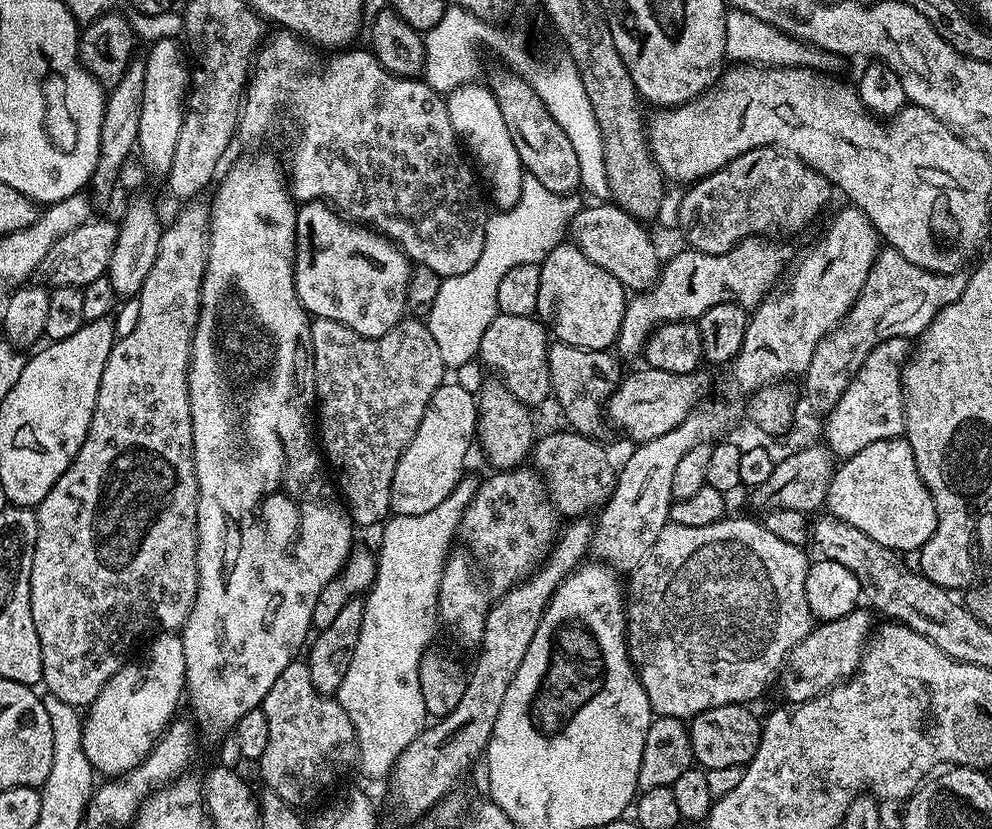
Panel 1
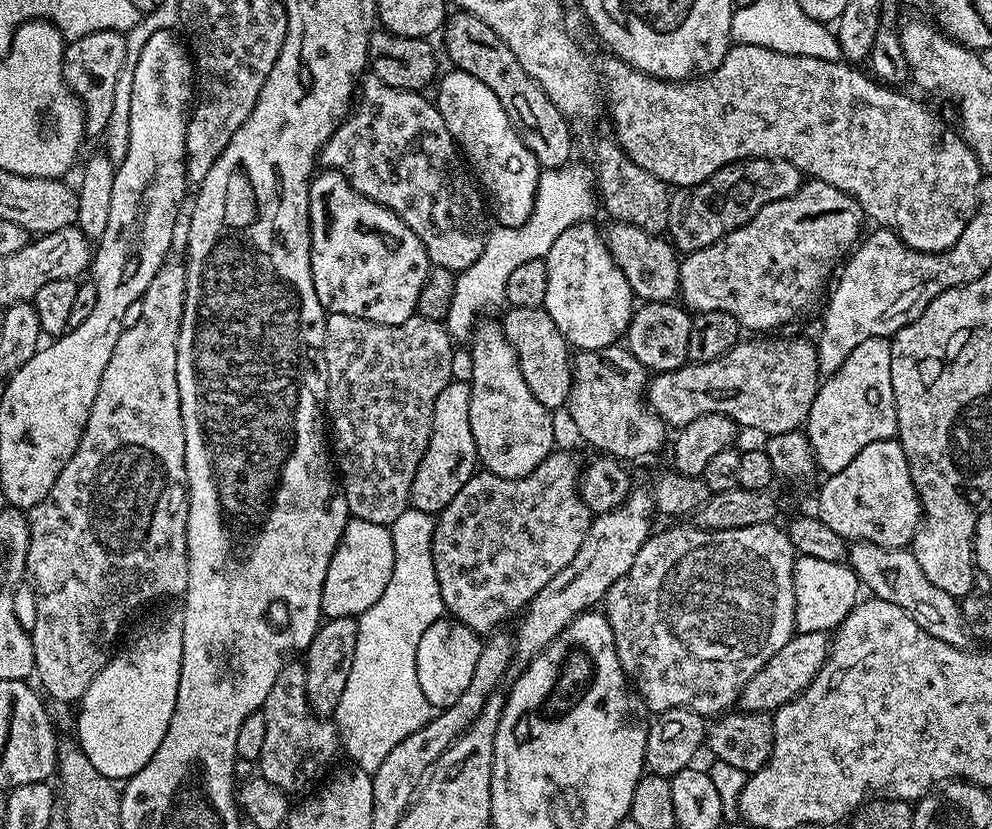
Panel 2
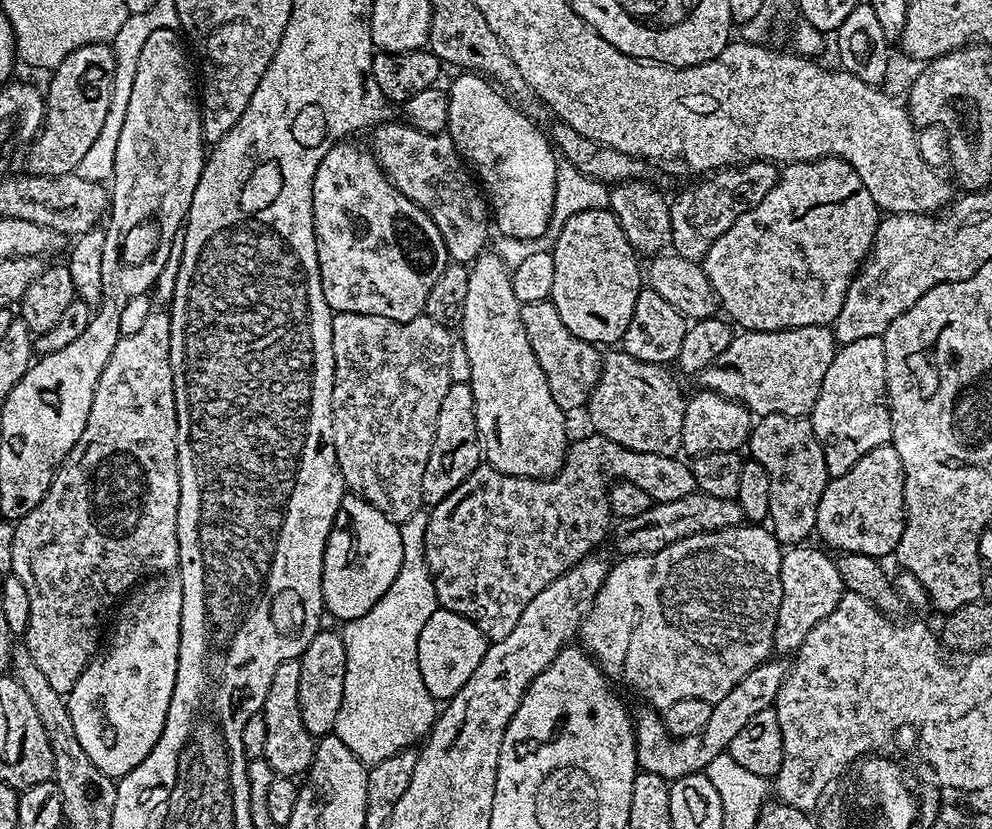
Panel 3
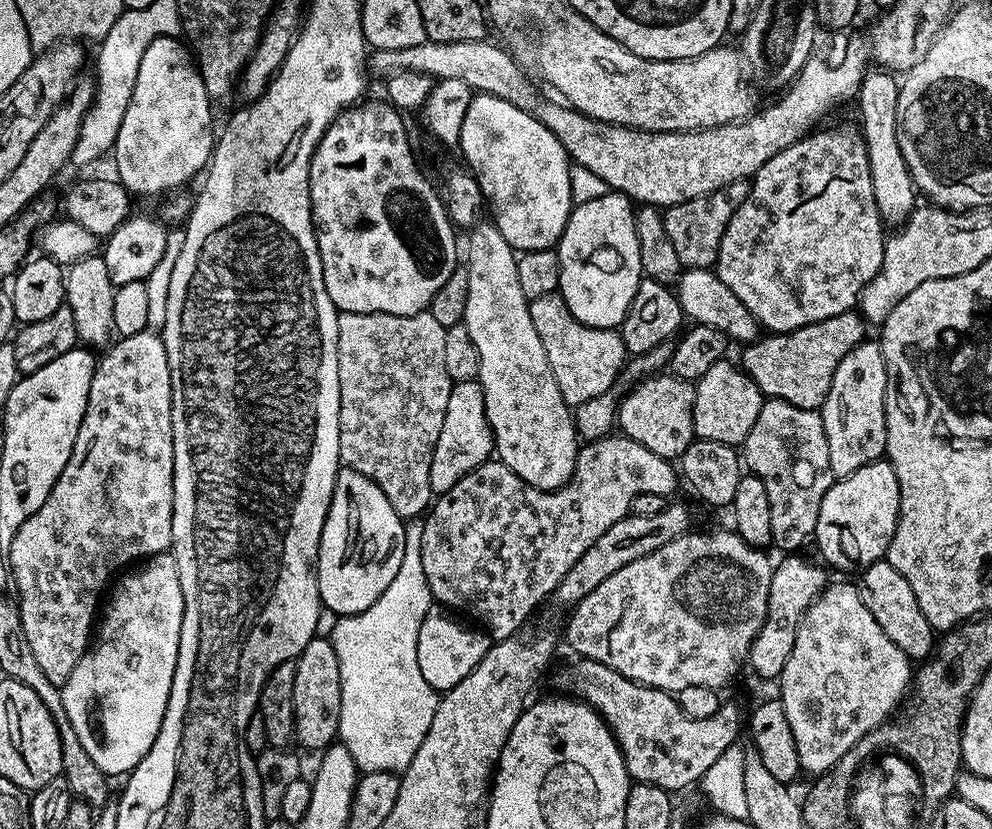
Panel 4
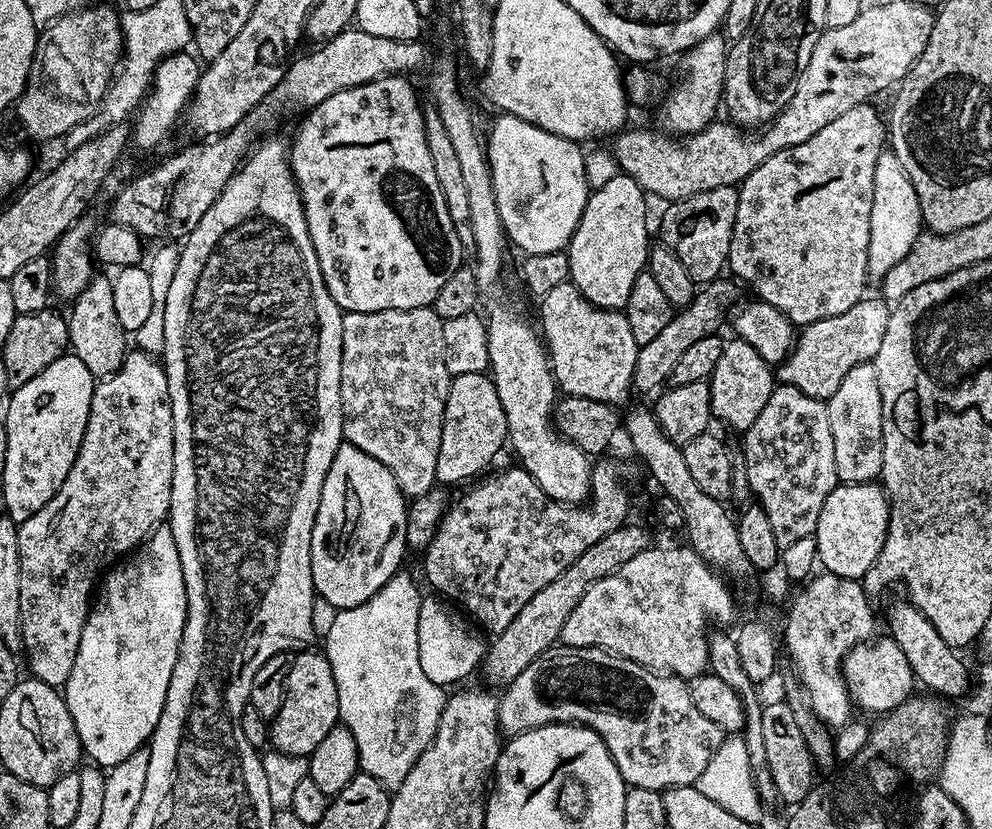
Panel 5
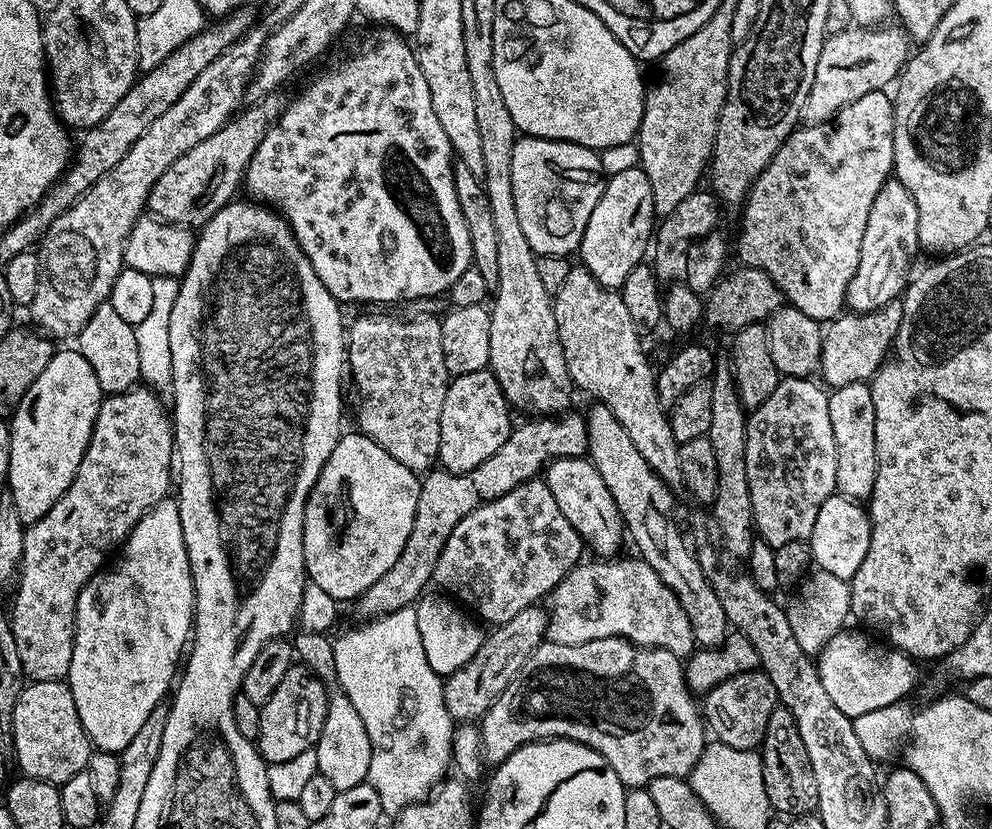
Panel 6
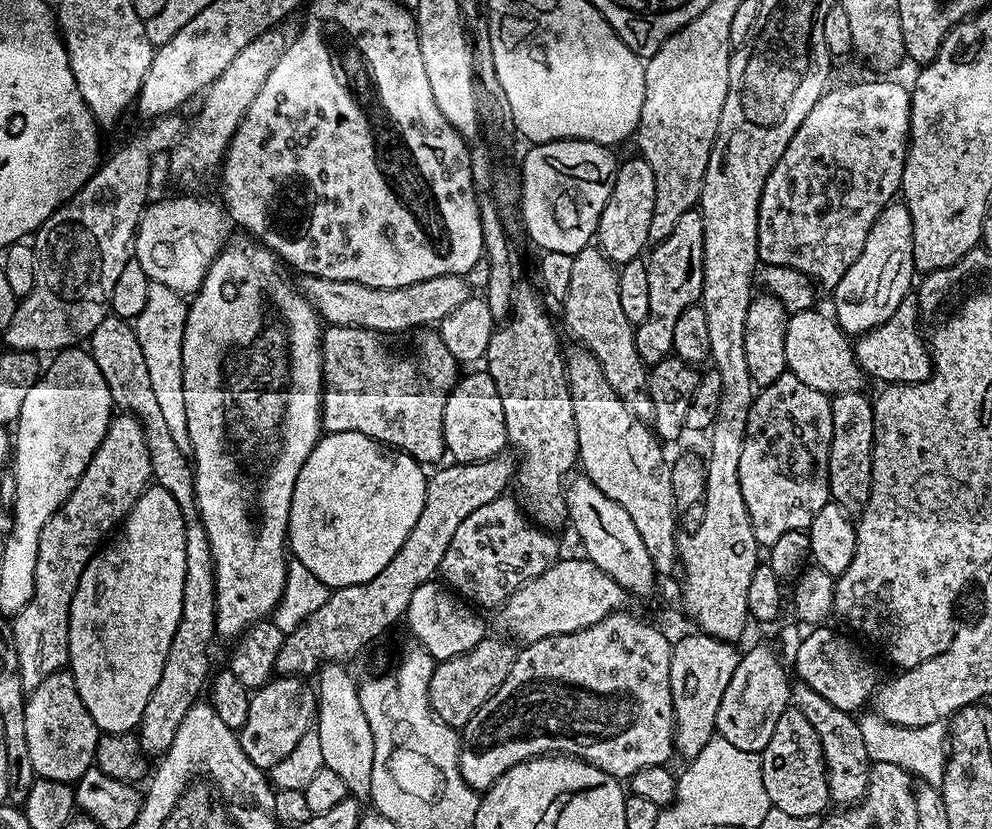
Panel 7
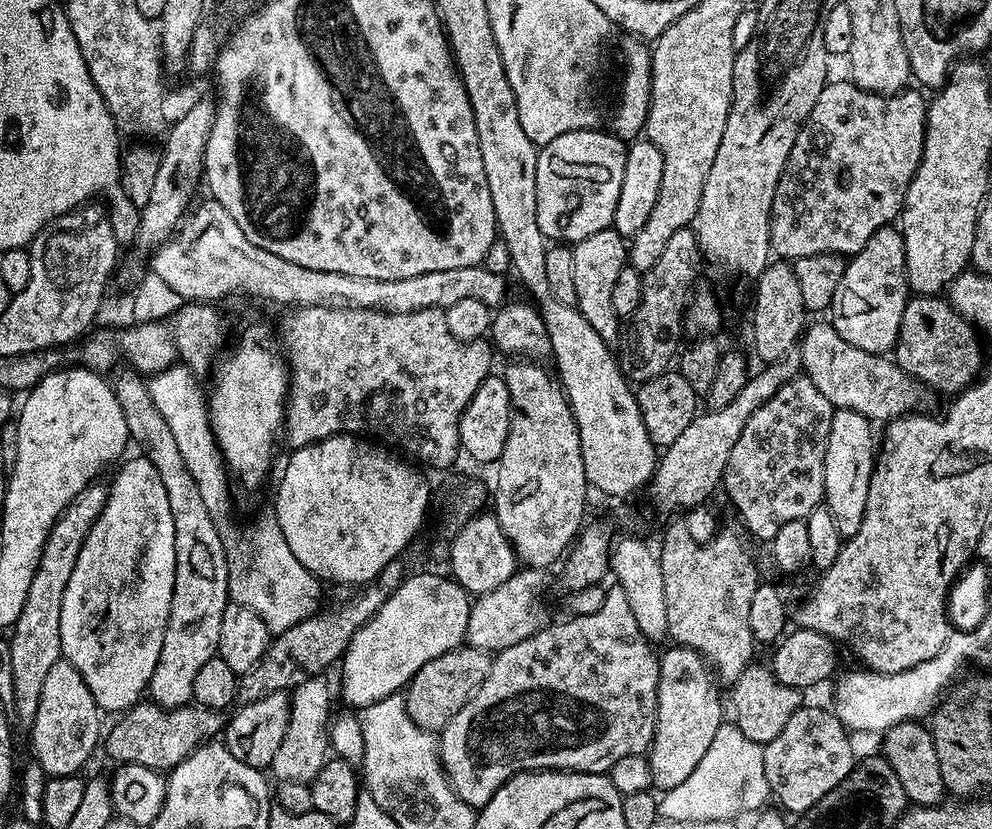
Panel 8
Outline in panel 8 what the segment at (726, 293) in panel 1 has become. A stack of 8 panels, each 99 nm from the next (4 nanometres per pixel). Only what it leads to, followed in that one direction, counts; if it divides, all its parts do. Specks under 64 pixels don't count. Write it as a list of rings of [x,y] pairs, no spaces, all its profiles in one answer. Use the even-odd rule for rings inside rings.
[[[851,79],[825,84],[814,110],[790,146],[790,158],[778,178],[772,203],[772,252],[794,262],[810,254],[834,254],[851,258],[870,242],[880,228],[887,228],[904,208],[904,195],[920,165],[926,134],[929,101],[925,93],[905,90],[892,96],[862,90]]]

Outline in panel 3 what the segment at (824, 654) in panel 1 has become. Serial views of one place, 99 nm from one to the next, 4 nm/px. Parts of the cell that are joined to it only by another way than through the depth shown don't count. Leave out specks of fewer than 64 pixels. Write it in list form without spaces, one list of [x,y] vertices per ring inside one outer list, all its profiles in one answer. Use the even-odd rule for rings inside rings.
[[[769,658],[760,664],[726,698],[722,698],[718,703],[712,705],[710,722],[698,734],[681,736],[679,738],[672,736],[664,725],[661,713],[656,710],[647,710],[634,720],[636,730],[636,762],[643,771],[650,774],[658,774],[666,781],[677,780],[686,774],[702,772],[704,767],[714,758],[727,753],[730,742],[734,742],[734,737],[738,735],[738,730],[754,718],[754,714],[762,714],[762,710],[773,707],[778,698],[778,690],[782,682],[788,676],[789,665],[783,664],[780,658]]]

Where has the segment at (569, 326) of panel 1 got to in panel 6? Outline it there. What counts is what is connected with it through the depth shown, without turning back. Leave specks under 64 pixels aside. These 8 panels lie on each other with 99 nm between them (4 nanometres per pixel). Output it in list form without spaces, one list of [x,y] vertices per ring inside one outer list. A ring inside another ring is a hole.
[[[636,167],[608,176],[602,198],[586,222],[582,242],[578,249],[579,263],[603,288],[618,290],[626,282],[630,270],[645,259],[644,251],[649,251],[650,241],[654,236],[654,194],[650,190],[650,178],[646,178],[643,168]]]

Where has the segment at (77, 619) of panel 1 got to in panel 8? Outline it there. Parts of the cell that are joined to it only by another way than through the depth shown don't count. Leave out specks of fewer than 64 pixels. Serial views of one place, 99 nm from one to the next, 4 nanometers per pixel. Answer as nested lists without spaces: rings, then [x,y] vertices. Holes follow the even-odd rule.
[[[100,482],[87,484],[54,522],[44,543],[38,570],[34,570],[34,582],[30,582],[30,590],[26,593],[26,606],[22,606],[22,614],[18,614],[18,622],[11,629],[10,663],[14,670],[14,706],[11,711],[15,723],[17,720],[24,730],[31,729],[38,714],[38,702],[42,702],[42,686],[46,674],[50,674],[50,666],[62,659],[62,594],[66,594],[66,582],[70,582],[70,574],[74,574],[78,550],[82,550],[86,534],[90,534],[94,522],[102,514],[107,497],[105,485]]]

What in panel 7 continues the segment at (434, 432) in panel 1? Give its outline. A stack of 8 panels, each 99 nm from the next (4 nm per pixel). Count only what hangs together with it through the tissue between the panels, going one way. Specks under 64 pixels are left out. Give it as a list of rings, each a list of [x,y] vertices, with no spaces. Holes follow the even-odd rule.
[[[487,370],[472,372],[469,376],[461,375],[446,398],[444,407],[444,447],[447,455],[457,464],[469,464],[479,460],[489,460],[499,452],[505,451],[508,444],[506,434],[506,418],[502,414],[502,398],[498,398],[498,390],[494,386],[494,378],[490,378]]]

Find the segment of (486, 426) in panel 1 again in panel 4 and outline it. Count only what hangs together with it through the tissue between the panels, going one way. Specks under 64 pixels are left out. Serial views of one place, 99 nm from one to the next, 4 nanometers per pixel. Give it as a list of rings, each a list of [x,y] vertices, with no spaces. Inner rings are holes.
[[[477,222],[472,225],[468,236],[468,261],[466,267],[470,278],[470,295],[466,297],[464,325],[478,350],[482,394],[486,402],[486,418],[490,422],[492,443],[495,455],[518,478],[530,486],[544,492],[553,492],[560,488],[574,474],[578,437],[573,409],[562,398],[558,382],[554,382],[554,370],[550,370],[550,358],[542,347],[542,338],[534,330],[534,321],[530,319],[529,300],[522,294],[522,285],[518,282],[517,249],[502,238],[495,222]]]

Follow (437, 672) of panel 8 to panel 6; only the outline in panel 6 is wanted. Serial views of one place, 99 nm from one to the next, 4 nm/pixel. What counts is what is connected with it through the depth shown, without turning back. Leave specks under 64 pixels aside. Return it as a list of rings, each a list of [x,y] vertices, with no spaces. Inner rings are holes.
[[[533,606],[514,614],[510,622],[493,627],[487,633],[474,658],[466,662],[464,668],[452,672],[444,681],[443,701],[447,712],[456,722],[476,722],[490,706],[510,686],[510,682],[526,666],[530,654],[539,644],[545,643],[548,635],[548,613],[540,606]]]

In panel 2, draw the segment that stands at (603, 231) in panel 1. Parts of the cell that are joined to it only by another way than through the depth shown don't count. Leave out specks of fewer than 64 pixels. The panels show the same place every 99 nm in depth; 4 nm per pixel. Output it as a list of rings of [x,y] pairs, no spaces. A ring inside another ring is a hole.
[[[612,222],[609,225],[609,228],[606,228],[608,249],[614,260],[618,262],[622,274],[626,274],[626,282],[630,282],[633,297],[644,302],[675,301],[680,283],[680,266],[678,253],[671,243],[663,235],[638,230],[638,226],[619,222]]]

